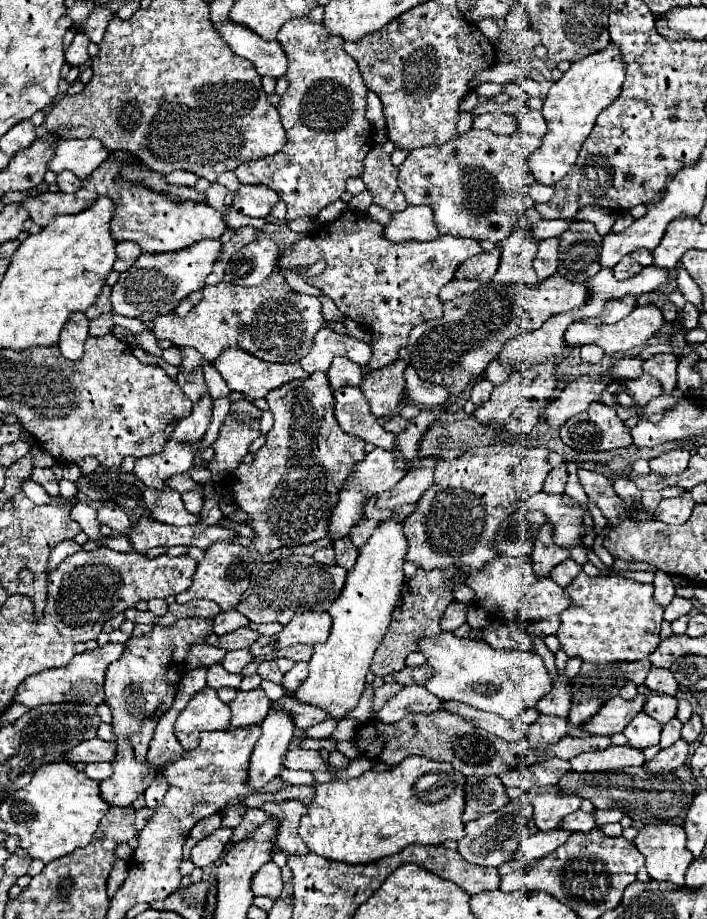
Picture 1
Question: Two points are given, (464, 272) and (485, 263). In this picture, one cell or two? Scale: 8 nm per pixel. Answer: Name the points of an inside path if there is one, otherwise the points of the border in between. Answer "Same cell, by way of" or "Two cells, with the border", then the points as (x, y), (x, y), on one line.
Same cell, by way of (475, 265)

